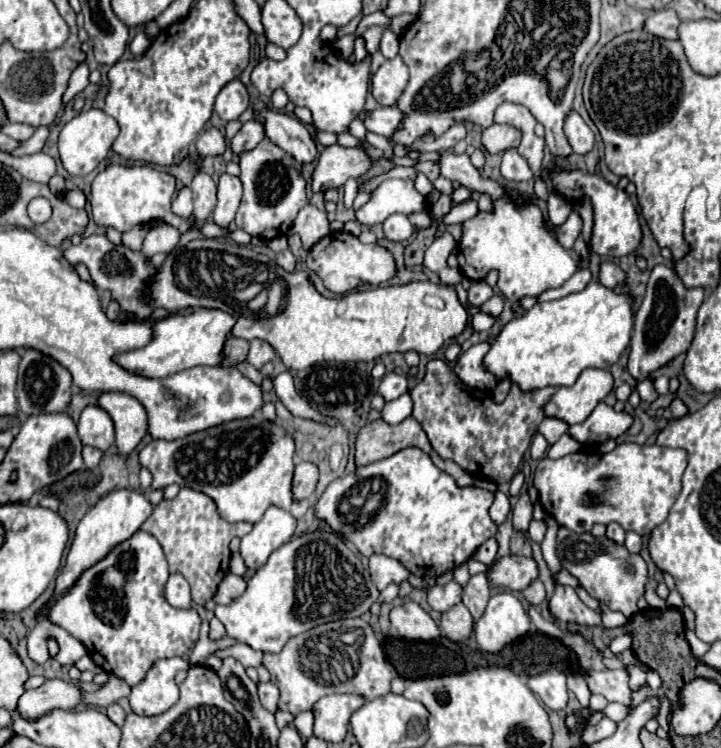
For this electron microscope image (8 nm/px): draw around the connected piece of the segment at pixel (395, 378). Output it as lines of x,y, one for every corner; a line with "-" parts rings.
386,373
380,387
378,387
378,393
384,397
384,401
394,401
400,395
404,395
406,391
408,391
406,377
398,375
398,373

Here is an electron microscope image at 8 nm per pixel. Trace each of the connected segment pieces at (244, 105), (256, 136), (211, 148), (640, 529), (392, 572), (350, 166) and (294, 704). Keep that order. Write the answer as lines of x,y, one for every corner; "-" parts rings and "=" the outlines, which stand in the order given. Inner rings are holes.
232,79
222,87
222,91
216,97
214,111
220,119
232,121
238,119
246,109
250,107
250,95
240,79
=
252,119
248,123
242,125
242,129
236,133
236,137
232,139
232,151
234,155
242,155
250,149
254,149
262,139
264,139
264,127
260,125
260,121
=
208,127
202,131
202,135
196,141
196,151
200,157
210,157
210,155
220,155
224,153
226,143
224,135
216,127
=
618,443
610,453
590,453
578,451
564,455
560,459
544,457
534,471
534,487
540,493
540,503
548,515
552,515
560,527
574,533
586,533
596,523
620,523
624,531
636,531
640,535
650,535
666,517
680,493
682,473
686,469
688,455
684,449
672,449
662,445
638,445
638,443
=
372,555
370,557
370,575
372,575
372,581
376,583
376,587
382,591
392,581
400,583
400,581
408,579
410,573
400,561
396,561
392,557
=
340,145
326,147
312,171
312,191
342,187
350,177
360,177
370,169
372,161
364,149
348,149
=
362,619
332,621
332,623
318,625
308,633
300,633
300,637
294,637
292,641
288,641
288,645
284,645
280,653
274,653
274,655
266,653
262,665
272,673
272,683
280,689
278,709
290,711
292,715
312,709
312,705
320,697
332,695
332,693
354,693
364,697
366,701
372,701
376,697
390,693
390,681
394,679
394,667
388,663
380,641
372,633
372,627

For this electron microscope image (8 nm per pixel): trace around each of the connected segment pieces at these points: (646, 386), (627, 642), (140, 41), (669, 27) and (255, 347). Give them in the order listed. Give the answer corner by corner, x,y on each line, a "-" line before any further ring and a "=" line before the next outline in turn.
650,379
640,381
640,385
636,385
636,389
638,389
638,393
640,393
640,399
642,399
642,401
652,403
652,401
658,397
658,393
654,391
654,387
652,387
652,381
650,381
=
620,635
620,637
616,637
612,643
610,643
610,651
614,653
614,655
622,655
622,651
626,651
626,649
630,649
630,645
632,645
632,635
=
139,32
130,41
128,48
133,55
142,56
147,51
148,47
150,47
150,45
151,41
148,40
144,32
=
660,9
660,11
648,13
644,21
644,29
662,39
678,39
676,37
678,25
680,25
680,19
672,9
=
250,341
250,351
248,351
246,361
250,365
254,365
256,369
260,369
264,363
272,361
274,355
276,355
276,351
266,341

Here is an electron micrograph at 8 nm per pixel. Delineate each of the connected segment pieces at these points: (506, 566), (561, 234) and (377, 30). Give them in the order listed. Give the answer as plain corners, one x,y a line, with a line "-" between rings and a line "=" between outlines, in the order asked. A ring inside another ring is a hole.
522,555
502,557
488,571
490,585
506,587
510,591
524,591
534,579
538,579
538,565
532,557
=
576,211
570,213
570,217
556,229
556,239
560,241
560,245
564,245
566,249
572,249
576,237
580,235
582,231
582,219
=
372,25
372,27
368,27
360,37
364,39
364,45
366,45
366,51
370,53
370,55
374,55
376,51
378,51
378,47
380,47
380,37
382,37
382,33
384,33
384,29
382,27
378,27
378,25

